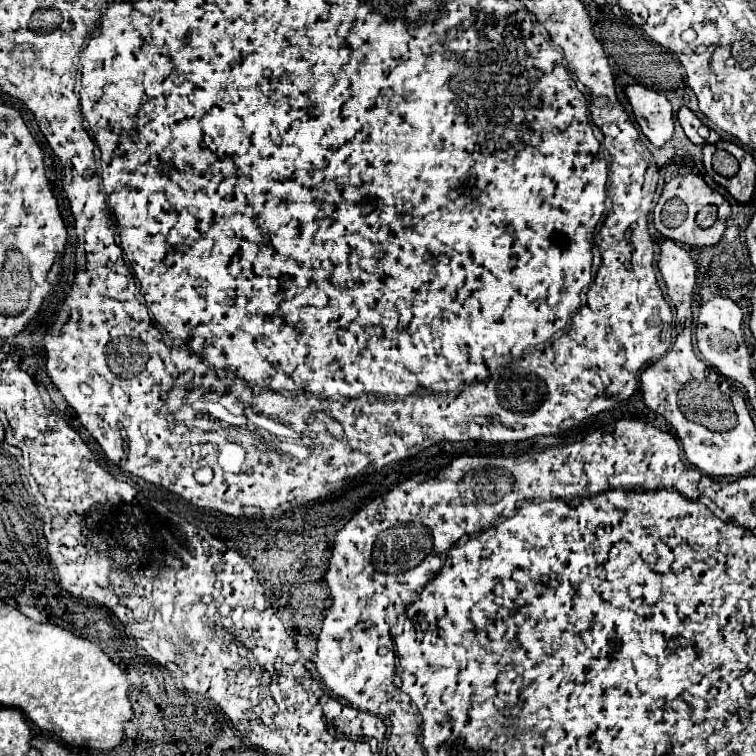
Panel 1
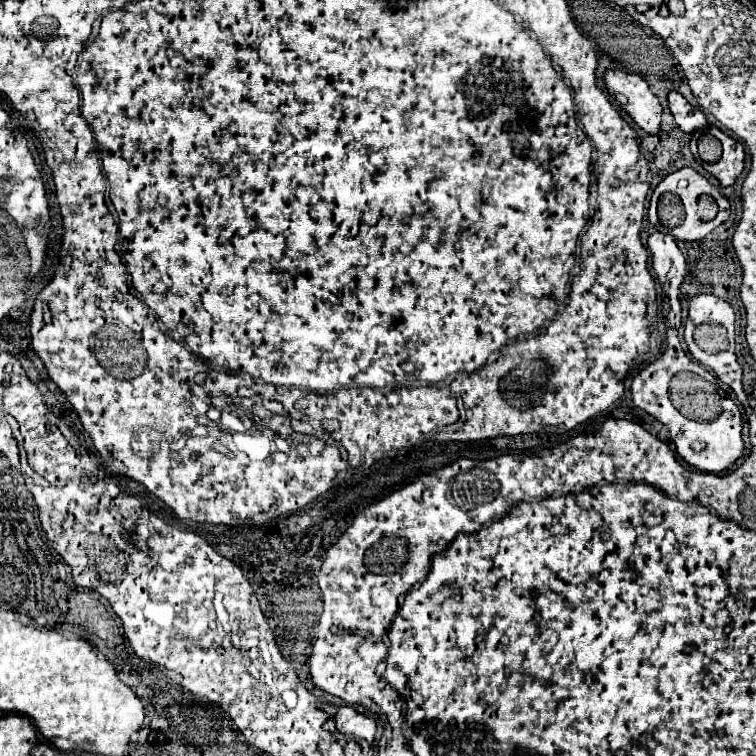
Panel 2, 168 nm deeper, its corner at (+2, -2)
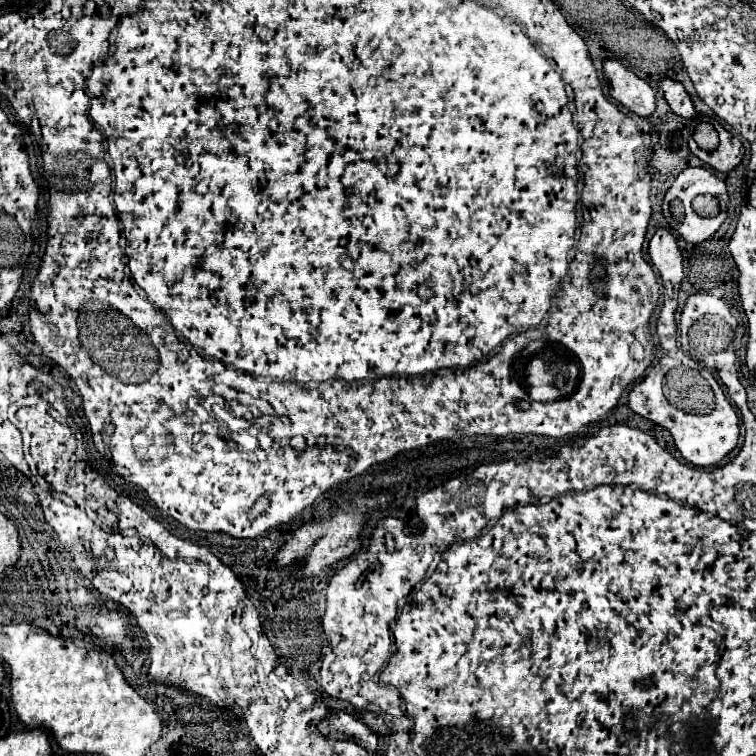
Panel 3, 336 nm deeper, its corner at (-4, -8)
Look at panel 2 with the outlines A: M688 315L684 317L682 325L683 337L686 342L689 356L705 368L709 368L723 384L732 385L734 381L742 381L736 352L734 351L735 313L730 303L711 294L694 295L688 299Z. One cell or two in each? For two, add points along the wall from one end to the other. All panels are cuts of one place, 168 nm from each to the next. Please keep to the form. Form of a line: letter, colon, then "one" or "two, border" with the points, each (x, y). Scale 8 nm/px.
A: one

